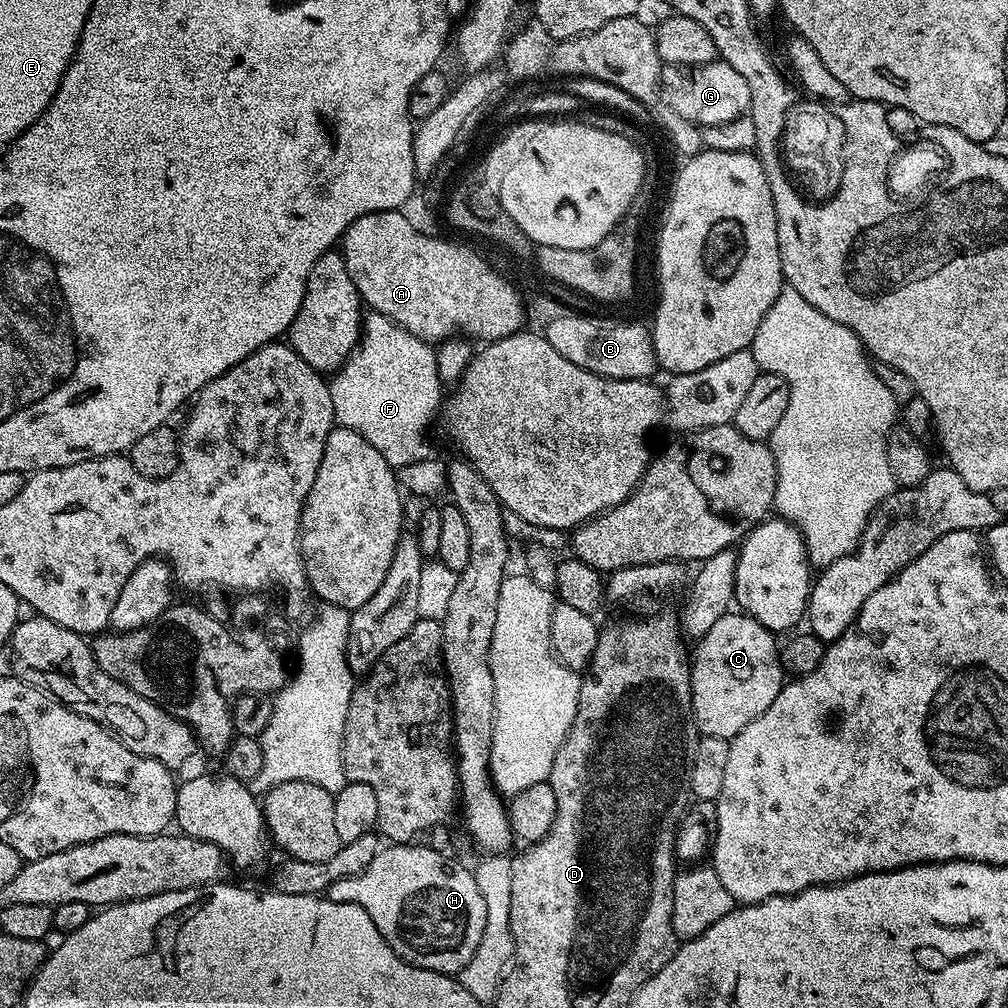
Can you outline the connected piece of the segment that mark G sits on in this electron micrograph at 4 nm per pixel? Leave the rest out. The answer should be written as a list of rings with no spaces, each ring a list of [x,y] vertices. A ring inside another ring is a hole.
[[[723,62],[698,64],[691,71],[685,70],[680,66],[672,66],[663,73],[662,80],[667,87],[668,84],[672,87],[671,111],[676,112],[679,116],[686,118],[697,126],[728,124],[732,120],[737,120],[740,116],[745,115],[752,106],[752,95],[750,94],[750,86],[746,82],[746,78],[742,78],[742,74],[738,74],[738,70],[734,70],[734,66]]]

